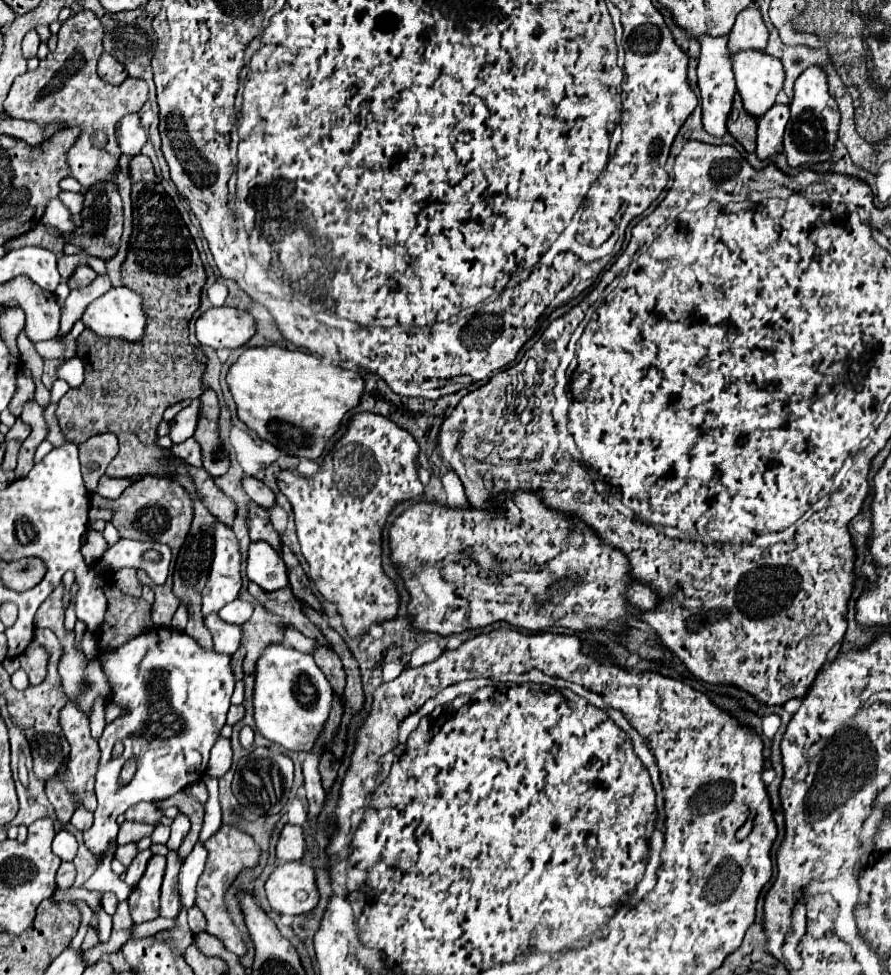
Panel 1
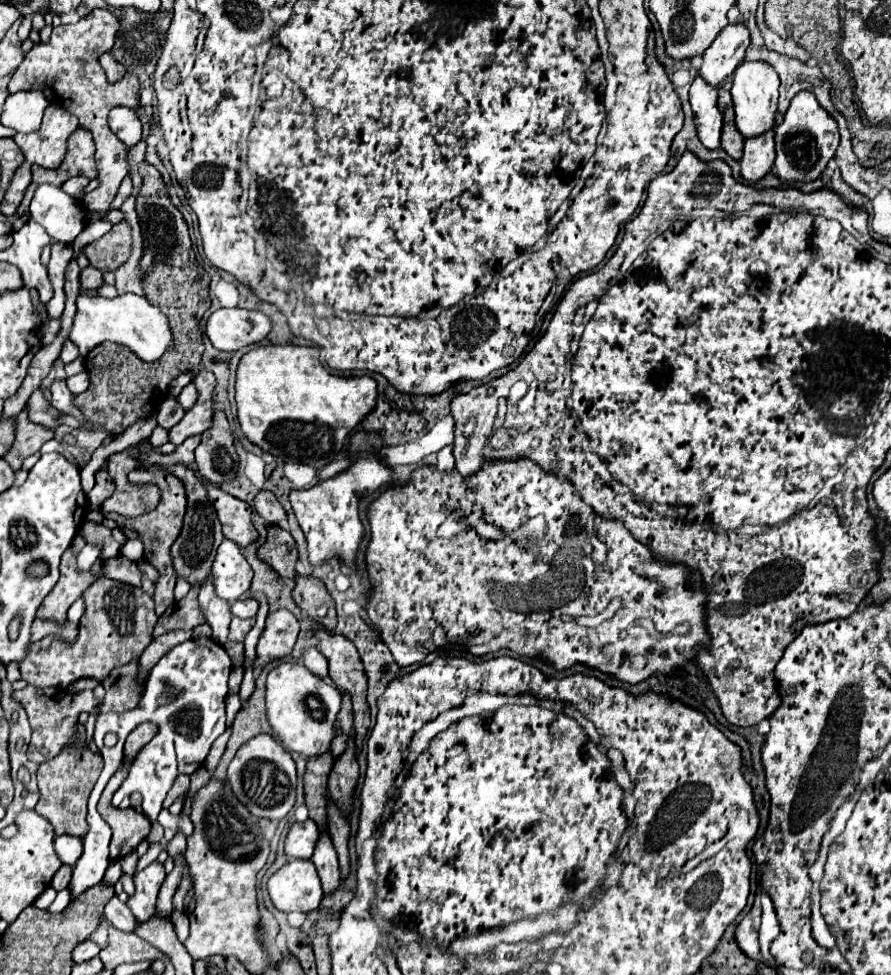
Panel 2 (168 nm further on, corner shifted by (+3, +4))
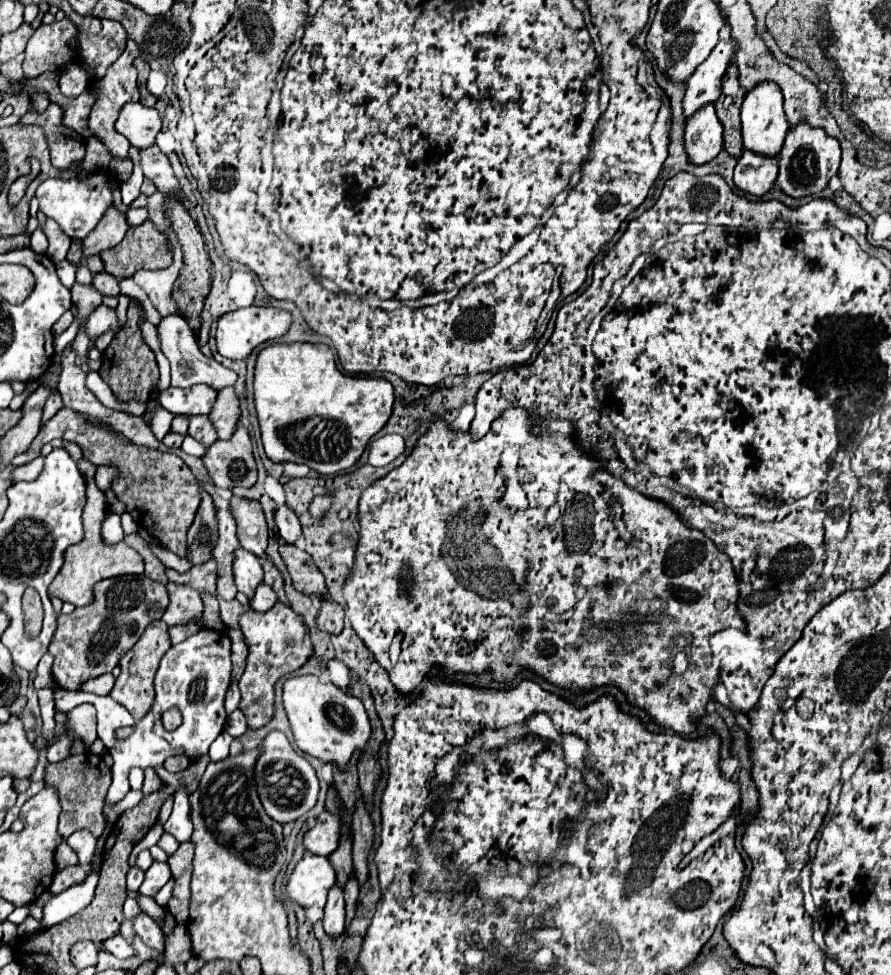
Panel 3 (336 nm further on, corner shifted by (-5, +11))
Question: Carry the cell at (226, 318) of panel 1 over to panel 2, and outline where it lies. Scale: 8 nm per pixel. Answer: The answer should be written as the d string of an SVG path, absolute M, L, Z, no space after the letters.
M218 309L206 323L206 335L218 351L238 351L262 341L272 329L272 321L260 311Z

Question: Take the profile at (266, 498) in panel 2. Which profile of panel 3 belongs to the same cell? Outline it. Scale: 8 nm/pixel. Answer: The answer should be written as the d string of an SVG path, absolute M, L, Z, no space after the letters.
M278 506L276 512L274 512L274 522L278 526L278 532L280 536L288 542L288 544L294 544L300 536L300 522L294 514L292 508L288 506Z

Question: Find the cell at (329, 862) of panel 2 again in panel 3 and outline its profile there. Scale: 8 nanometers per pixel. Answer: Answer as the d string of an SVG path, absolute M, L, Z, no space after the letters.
M336 882L328 892L328 904L324 908L324 930L330 936L338 936L344 930L344 920L346 920L344 890Z

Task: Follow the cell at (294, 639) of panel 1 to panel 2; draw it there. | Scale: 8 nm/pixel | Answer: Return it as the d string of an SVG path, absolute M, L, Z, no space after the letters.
M308 649L302 657L302 663L314 673L318 675L320 679L326 679L328 677L328 661L326 657L318 651L318 649Z

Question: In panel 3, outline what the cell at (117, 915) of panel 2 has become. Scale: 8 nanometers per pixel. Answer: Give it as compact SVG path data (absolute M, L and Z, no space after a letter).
M140 912L138 916L132 918L132 924L136 934L144 940L144 944L148 944L150 948L156 948L158 952L164 952L164 936L160 932L158 922L154 922L146 912Z

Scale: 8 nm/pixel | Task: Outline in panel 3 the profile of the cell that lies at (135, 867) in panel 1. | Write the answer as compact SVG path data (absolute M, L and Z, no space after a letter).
M162 834L162 838L158 840L158 846L168 852L168 854L174 854L178 850L178 840L172 836L172 834Z

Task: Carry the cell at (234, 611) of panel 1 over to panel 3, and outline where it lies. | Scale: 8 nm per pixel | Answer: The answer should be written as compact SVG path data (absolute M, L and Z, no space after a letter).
M260 584L256 588L254 598L250 600L250 608L256 612L266 612L276 604L276 594L272 594L272 590L266 584Z

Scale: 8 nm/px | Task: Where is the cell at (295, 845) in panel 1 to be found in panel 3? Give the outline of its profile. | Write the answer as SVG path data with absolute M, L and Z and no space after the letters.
M322 812L318 816L314 828L306 830L304 848L312 854L328 856L336 850L338 838L340 838L340 818L330 812Z

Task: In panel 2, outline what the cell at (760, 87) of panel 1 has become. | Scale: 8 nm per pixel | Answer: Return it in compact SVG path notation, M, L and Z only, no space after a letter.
M740 63L740 67L734 71L732 77L732 99L734 99L734 111L736 111L736 129L742 133L742 137L760 137L766 131L774 127L776 111L778 111L778 77L776 71L770 65L764 63Z

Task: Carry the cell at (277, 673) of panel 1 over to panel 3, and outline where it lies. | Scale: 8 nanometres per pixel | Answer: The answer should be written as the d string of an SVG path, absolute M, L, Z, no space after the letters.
M314 674L290 676L284 680L284 710L290 720L290 728L296 740L296 746L310 756L316 756L322 762L338 764L342 770L346 768L354 750L360 754L366 750L366 742L370 738L370 722L360 698L350 696L348 692L334 686L328 676L326 684L320 684L320 678Z

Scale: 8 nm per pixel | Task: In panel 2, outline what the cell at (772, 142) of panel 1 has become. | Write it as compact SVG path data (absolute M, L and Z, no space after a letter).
M774 131L766 137L754 137L744 143L744 155L740 159L740 177L746 183L760 181L770 173L774 165Z

